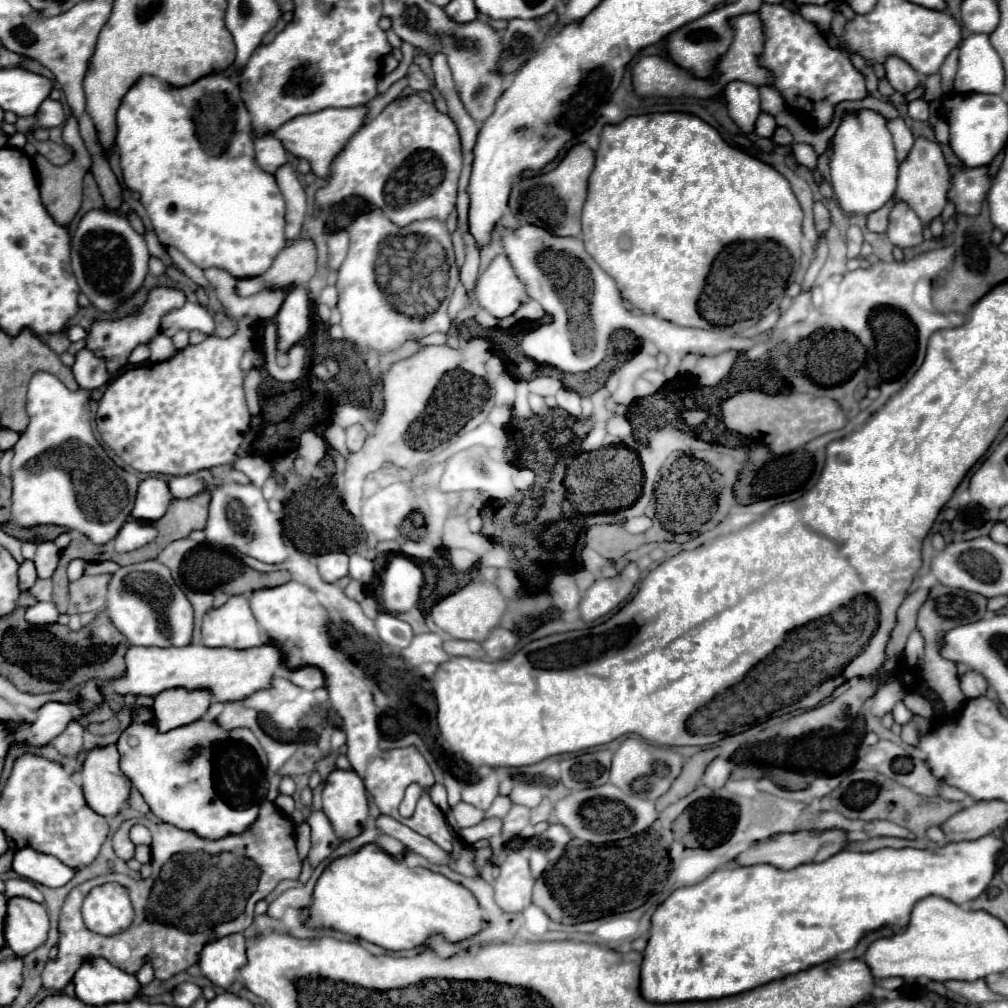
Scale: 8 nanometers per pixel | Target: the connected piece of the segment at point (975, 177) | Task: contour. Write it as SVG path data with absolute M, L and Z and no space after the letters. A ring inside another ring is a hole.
M985 166L973 170L961 170L961 172L951 168L949 198L955 202L957 212L977 214L989 186L991 186L991 178L987 176Z

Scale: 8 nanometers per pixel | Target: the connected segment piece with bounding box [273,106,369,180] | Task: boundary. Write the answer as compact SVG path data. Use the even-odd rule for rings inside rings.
M353 106L353 108L327 108L319 110L315 114L293 118L291 122L285 122L279 126L273 134L287 146L287 150L297 158L307 158L311 162L311 170L319 178L331 176L331 162L335 156L345 148L345 144L351 140L351 136L365 124L367 118L367 106Z

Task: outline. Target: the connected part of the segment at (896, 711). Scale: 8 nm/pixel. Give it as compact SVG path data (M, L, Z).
M897 702L895 708L893 708L893 720L899 722L899 724L907 724L911 718L913 718L913 712L907 710L903 702Z

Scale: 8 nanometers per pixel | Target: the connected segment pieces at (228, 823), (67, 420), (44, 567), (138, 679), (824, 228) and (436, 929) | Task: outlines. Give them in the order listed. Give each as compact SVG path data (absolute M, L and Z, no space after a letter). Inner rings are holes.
M141 706L131 710L131 724L121 732L117 740L121 754L121 770L131 784L141 792L151 812L181 830L193 830L201 838L223 838L227 834L241 834L257 818L259 804L267 794L267 758L265 752L249 728L227 730L215 720L197 720L181 726L175 732L161 734L157 730L153 708Z
M37 372L29 382L27 414L31 418L29 426L19 434L19 440L11 448L11 522L23 528L39 524L59 524L89 536L95 544L105 544L115 538L119 528L131 516L139 478L119 468L95 440L89 416L89 392L69 392L53 374Z
M53 542L37 544L37 554L33 562L35 562L39 578L51 578L59 562L59 548Z
M267 642L263 646L233 650L233 648L207 648L203 644L189 644L183 648L145 648L145 646L129 646L125 654L127 672L123 678L109 682L113 692L119 694L145 694L157 696L167 688L211 688L217 702L233 702L243 700L259 690L271 686L275 670L283 664L281 650Z
M815 202L813 211L817 232L819 232L819 234L827 232L830 226L828 209L822 202Z
M365 844L355 854L335 858L319 876L309 904L309 926L331 928L343 934L377 944L385 950L411 950L421 946L431 934L443 934L449 942L461 942L481 930L483 918L475 896L457 882L427 868L409 868L405 862L395 860L377 844Z

